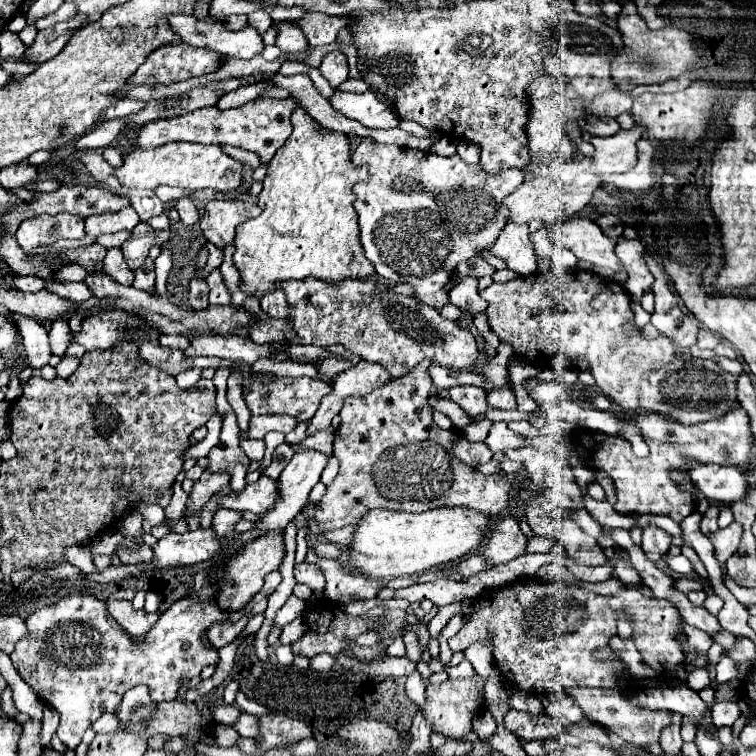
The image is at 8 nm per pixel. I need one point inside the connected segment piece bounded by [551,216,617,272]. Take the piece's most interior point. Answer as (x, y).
(582, 236)

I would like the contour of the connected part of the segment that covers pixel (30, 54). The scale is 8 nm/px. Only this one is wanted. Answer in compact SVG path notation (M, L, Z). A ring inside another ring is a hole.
M77 16L73 20L57 22L45 30L39 30L35 42L27 48L23 57L29 58L31 62L41 64L41 62L57 56L57 52L61 52L61 48L67 44L71 30L75 30L81 22L83 22L81 16Z

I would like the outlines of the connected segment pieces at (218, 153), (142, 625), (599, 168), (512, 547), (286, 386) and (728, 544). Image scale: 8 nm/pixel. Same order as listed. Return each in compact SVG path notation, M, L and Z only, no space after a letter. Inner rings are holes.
M169 142L151 150L135 148L123 154L123 164L115 168L117 180L125 188L149 188L155 190L157 186L179 186L189 192L213 188L219 192L233 192L241 184L241 164L227 156L219 146L203 146L203 144L189 144L189 142Z
M108 599L107 610L121 624L121 628L133 638L145 636L149 632L149 628L153 628L153 624L159 618L157 612L147 614L145 610L135 610L131 606L131 602L125 602L125 600Z
M631 128L631 130L619 130L617 134L609 138L593 136L591 144L595 148L591 156L591 164L595 166L595 172L627 172L637 164L637 140L645 128Z
M507 516L497 520L489 536L485 536L487 542L481 544L479 554L485 558L487 566L493 568L495 564L505 564L521 554L525 554L525 534L519 528L519 520L515 516Z
M253 374L245 380L245 402L251 414L289 414L299 422L309 422L319 408L319 400L331 392L331 386L319 378L265 378Z
M733 522L731 526L727 526L723 530L719 528L719 530L711 532L711 534L707 534L707 538L711 540L711 544L715 548L715 558L721 564L725 564L733 556L733 552L737 550L737 546L739 546L739 540L741 540L741 524Z

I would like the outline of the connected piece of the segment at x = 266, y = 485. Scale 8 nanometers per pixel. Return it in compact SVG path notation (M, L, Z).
M261 476L255 484L247 484L241 492L229 492L227 496L223 496L219 506L227 510L239 510L239 512L249 510L261 516L263 512L275 506L277 496L279 496L277 480Z

